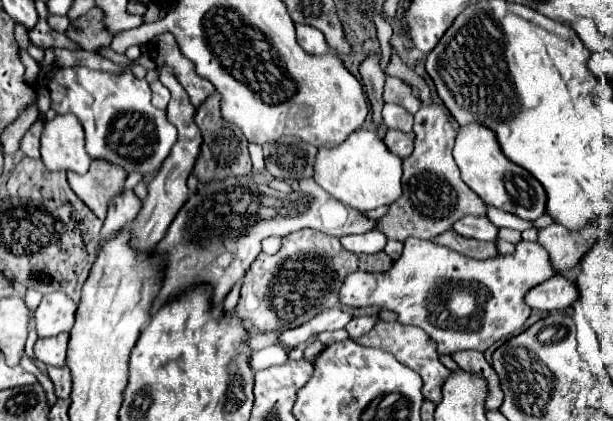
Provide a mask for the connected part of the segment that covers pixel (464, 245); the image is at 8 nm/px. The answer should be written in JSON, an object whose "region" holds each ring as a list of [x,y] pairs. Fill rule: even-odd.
{"region":[[[453,230],[443,232],[441,236],[433,238],[433,242],[435,244],[441,244],[441,246],[447,246],[447,248],[459,252],[459,254],[469,256],[469,258],[477,258],[477,260],[487,260],[491,256],[497,256],[495,242],[481,242],[481,240],[465,238],[465,236],[459,236]]]}

